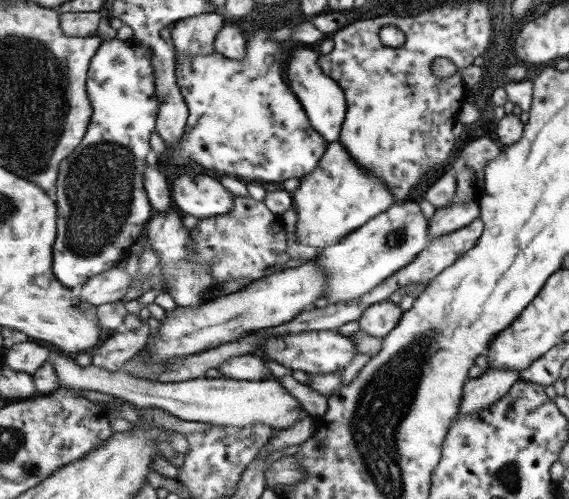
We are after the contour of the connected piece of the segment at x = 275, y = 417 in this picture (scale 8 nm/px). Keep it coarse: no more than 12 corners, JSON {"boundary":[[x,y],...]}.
{"boundary":[[51,352],[60,388],[187,421],[288,429],[304,406],[276,379],[159,382]]}

